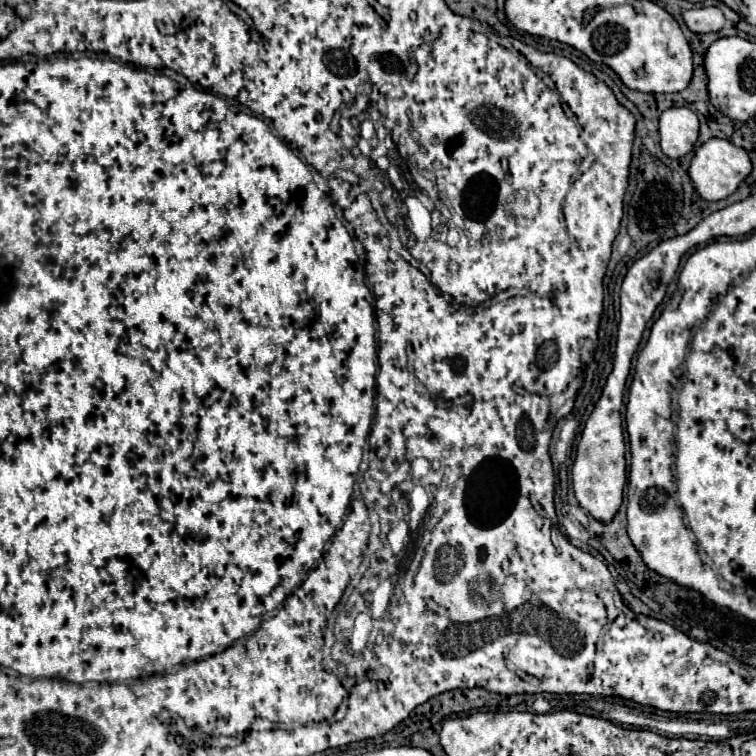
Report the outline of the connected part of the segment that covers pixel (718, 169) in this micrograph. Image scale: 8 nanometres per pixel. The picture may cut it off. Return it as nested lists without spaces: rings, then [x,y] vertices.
[[[708,139],[694,155],[692,163],[690,163],[690,179],[698,191],[698,195],[706,201],[720,201],[726,199],[728,195],[732,195],[738,185],[750,175],[752,171],[752,161],[746,149],[732,145],[726,139]]]

